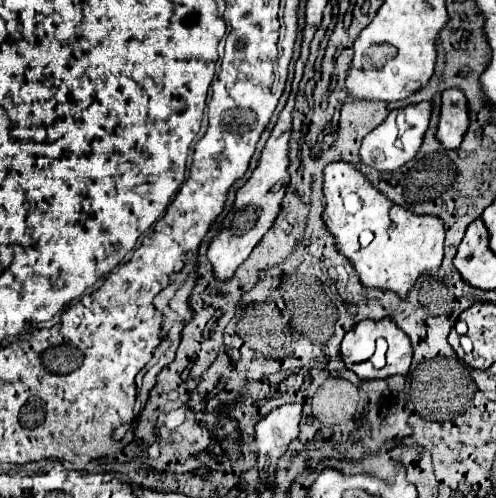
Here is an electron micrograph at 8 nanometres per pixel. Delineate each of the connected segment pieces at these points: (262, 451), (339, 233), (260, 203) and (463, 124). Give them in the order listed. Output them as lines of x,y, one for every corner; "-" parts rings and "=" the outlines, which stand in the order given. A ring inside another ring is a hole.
283,404
271,410
255,424
255,446
259,474
275,470
277,458
287,450
289,442
299,436
301,404
=
333,162
323,170
323,194
323,224
333,236
337,252
353,264
365,288
389,290
399,298
407,298
417,278
431,270
439,270
445,234
443,222
437,216
415,216
399,208
347,162
-
361,230
371,230
375,234
373,242
365,248
359,244
=
289,96
285,108
279,114
279,120
263,148
263,154
259,158
257,168
253,170
251,178
237,190
233,208
229,216
223,220
219,234
211,240
207,248
207,260
213,266
213,276
221,282
233,278
235,270
249,258
251,250
255,244
261,240
261,236
271,228
279,208
281,208
281,198
285,194
285,188
289,184
289,174
287,174
287,142
291,134
291,110
293,110
293,96
=
457,88
441,94
441,114
437,124
437,140
445,148
457,148
467,130
467,100

